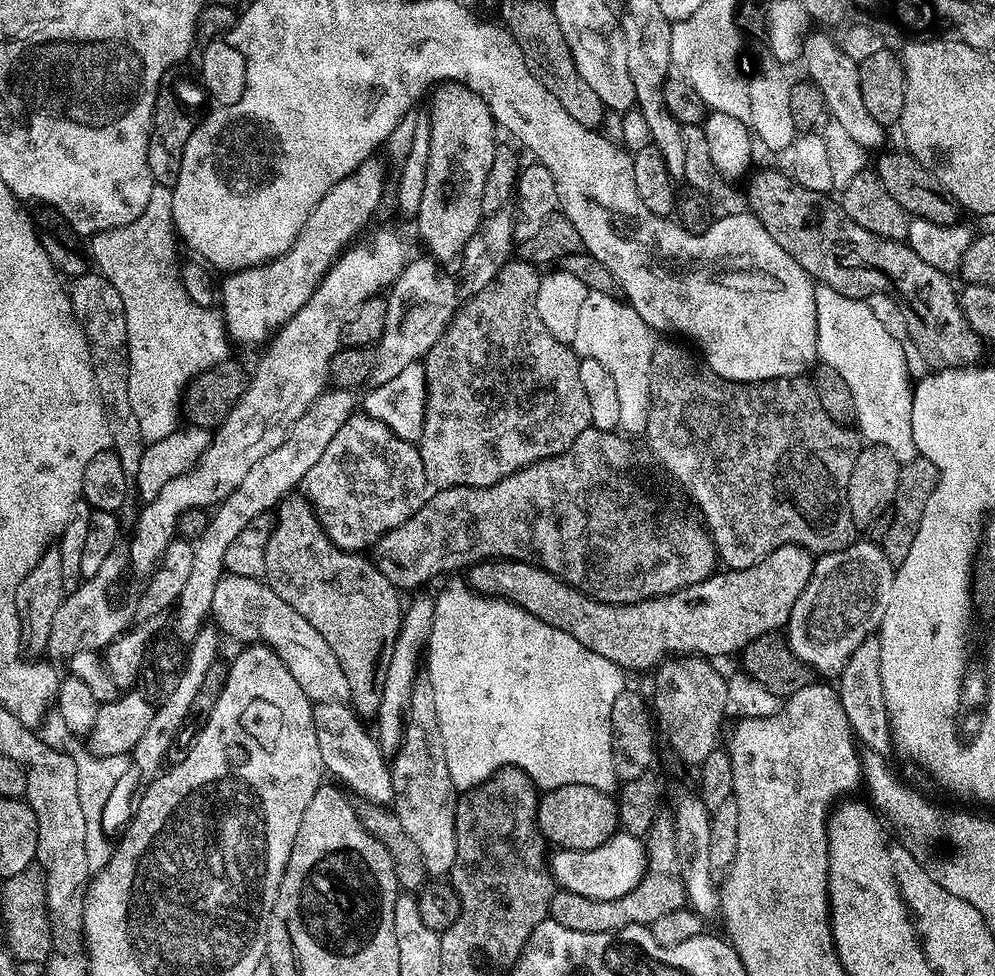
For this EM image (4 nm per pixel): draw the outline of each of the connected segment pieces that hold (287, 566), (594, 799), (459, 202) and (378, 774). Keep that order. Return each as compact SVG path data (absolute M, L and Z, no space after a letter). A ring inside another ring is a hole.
M289 494L276 505L272 533L264 551L262 572L266 577L266 583L286 602L290 602L290 606L294 606L294 610L298 610L298 614L302 614L302 618L306 618L306 622L310 622L310 626L318 630L318 634L322 634L326 646L330 646L334 654L336 665L344 675L343 687L348 688L348 696L352 699L351 707L360 718L375 717L380 711L386 670L402 619L401 593L396 585L389 582L384 573L378 571L371 559L364 557L363 560L362 557L363 555L347 552L330 542L311 504L303 495Z
M563 784L552 791L545 791L538 804L538 828L545 841L553 840L555 847L570 852L590 850L606 842L618 831L618 804L609 793L585 784Z
M444 82L437 88L440 89L433 94L432 101L426 107L430 118L430 152L426 161L421 208L414 217L414 223L420 227L420 236L426 243L445 244L454 252L467 242L470 234L477 233L482 223L482 186L486 186L486 174L490 174L490 162L494 162L498 147L497 129L488 103L483 96L472 92L467 84Z
M328 702L320 703L322 705L314 712L314 720L319 726L316 737L320 743L323 761L329 769L332 767L336 771L337 778L341 780L339 783L349 793L350 791L357 792L361 801L381 806L391 805L394 798L392 776L385 770L385 767L384 770L382 768L381 763L384 760L377 741L364 736L361 726L357 724L359 721L354 719L353 711L347 705L344 707L324 703Z

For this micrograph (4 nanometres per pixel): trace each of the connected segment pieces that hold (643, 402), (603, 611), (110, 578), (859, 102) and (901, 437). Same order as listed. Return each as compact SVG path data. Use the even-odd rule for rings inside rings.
M611 291L586 292L586 302L578 313L578 326L574 329L571 347L577 356L589 352L614 378L614 387L618 390L619 427L628 432L643 433L648 426L648 373L650 358L657 351L651 326L639 317L638 313L623 299L615 300Z
M781 542L774 551L750 566L717 571L707 580L637 604L607 604L595 600L545 568L521 560L482 562L477 568L479 578L498 591L495 593L516 601L542 618L542 622L566 630L578 638L582 646L625 669L637 664L652 670L669 654L728 656L747 648L759 636L772 634L775 628L790 620L792 608L810 580L813 563L813 553L807 548Z
M119 558L102 562L102 570L98 570L92 580L84 580L79 587L65 595L64 601L58 606L58 614L54 614L54 622L50 622L46 652L53 656L53 661L60 660L63 656L75 657L77 652L91 653L92 648L96 647L100 647L100 650L107 649L108 645L125 631L124 612L115 608L108 597L112 583L119 578L123 568L124 564Z
M827 31L812 32L805 38L804 44L808 49L805 50L804 56L808 59L806 65L807 75L810 77L811 83L820 89L823 103L830 113L831 119L842 122L842 126L846 126L846 130L856 140L857 145L861 149L876 148L884 140L885 125L881 124L875 116L871 116L864 109L864 94L860 86L860 64L852 60L846 54L842 54L836 47L833 37L827 36Z
M817 283L815 287L816 350L819 359L834 370L838 370L838 374L842 374L842 382L850 386L850 398L854 398L856 411L854 424L859 435L868 444L877 444L890 450L893 458L900 464L910 462L918 454L910 426L914 384L911 379L908 381L908 360L900 349L901 341L895 336L886 334L886 326L882 326L882 322L878 322L874 314L870 314L870 308L863 299L853 298L825 284Z

